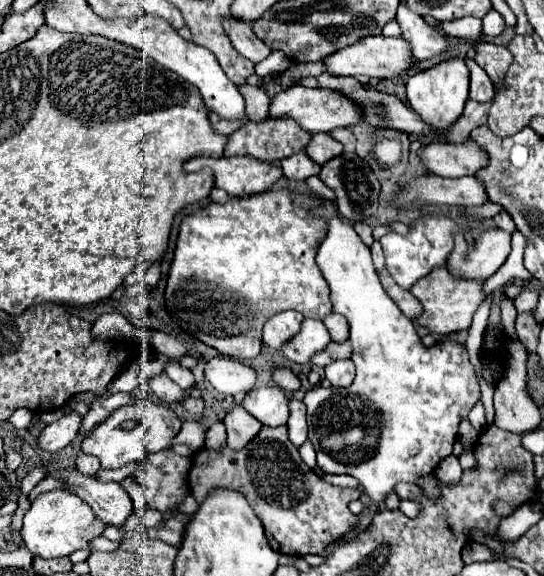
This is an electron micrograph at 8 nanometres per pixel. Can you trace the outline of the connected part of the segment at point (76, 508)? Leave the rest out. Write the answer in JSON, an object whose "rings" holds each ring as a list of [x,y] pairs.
{"rings":[[[49,491],[37,495],[37,499],[31,501],[29,511],[25,513],[23,519],[23,529],[21,537],[25,541],[25,547],[43,559],[55,559],[63,555],[71,555],[77,549],[87,549],[87,543],[101,535],[103,523],[95,519],[91,507],[79,499],[75,493],[65,493],[65,491]]]}

